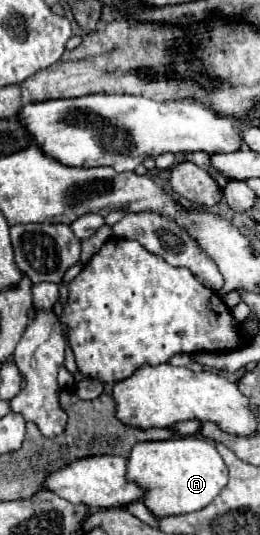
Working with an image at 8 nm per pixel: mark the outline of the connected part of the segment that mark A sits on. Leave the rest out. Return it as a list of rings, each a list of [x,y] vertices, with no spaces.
[[[201,436],[171,438],[165,442],[141,442],[127,460],[127,480],[143,490],[141,502],[155,518],[189,514],[205,508],[227,486],[227,466],[215,444]]]

